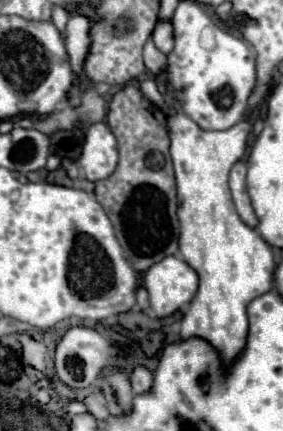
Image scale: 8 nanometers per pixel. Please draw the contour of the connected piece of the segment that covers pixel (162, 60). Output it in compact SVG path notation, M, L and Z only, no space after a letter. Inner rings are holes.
M148 40L148 44L144 46L144 64L146 64L148 72L152 72L156 76L166 70L166 56L156 50L152 40Z

